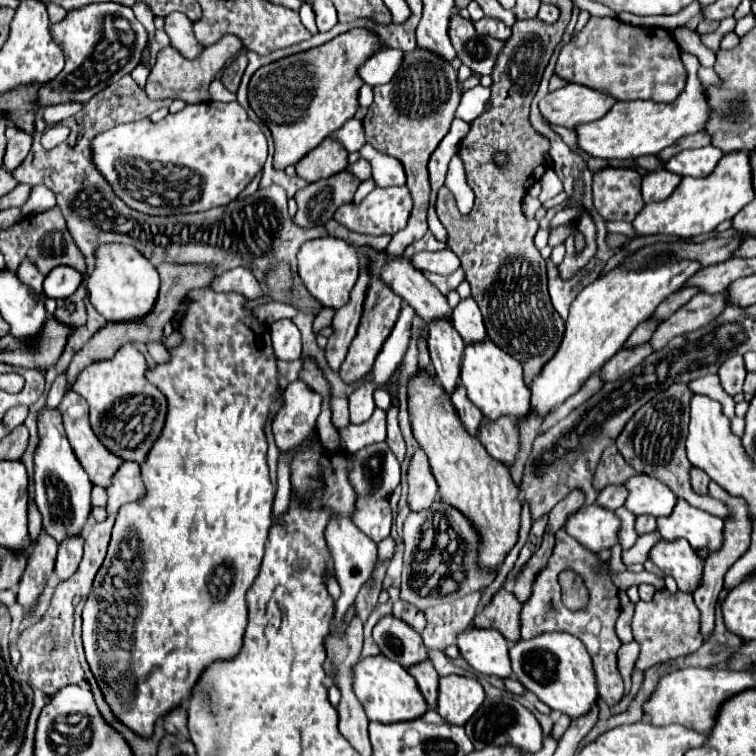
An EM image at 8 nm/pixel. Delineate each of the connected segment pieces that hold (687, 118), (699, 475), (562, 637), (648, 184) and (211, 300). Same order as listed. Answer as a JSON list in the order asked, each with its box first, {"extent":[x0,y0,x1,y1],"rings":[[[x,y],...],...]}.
[{"extent":[576,49,708,159],"rings":[[[680,49],[680,57],[688,69],[688,83],[676,101],[618,101],[602,119],[576,127],[578,149],[584,151],[588,157],[598,159],[636,159],[642,155],[656,155],[664,147],[670,147],[676,139],[702,131],[708,117],[708,105],[704,87],[696,75],[700,63],[692,53],[684,49]]]},{"extent":[690,467,710,495],"rings":[[[692,467],[690,481],[692,481],[692,487],[694,487],[694,491],[696,491],[698,495],[708,495],[708,483],[710,483],[710,477],[708,477],[704,471]]]},{"extent":[510,633,598,719],"rings":[[[542,633],[532,641],[520,639],[510,647],[514,677],[532,691],[552,711],[560,711],[570,719],[590,713],[598,701],[598,683],[588,651],[570,633]]]},{"extent":[642,169,680,203],"rings":[[[666,169],[654,171],[642,179],[642,197],[644,203],[654,203],[654,201],[664,201],[672,195],[672,191],[678,187],[680,177],[668,173]]]},{"extent":[82,289,280,737],"rings":[[[196,289],[190,293],[192,303],[188,307],[188,311],[182,317],[174,317],[174,321],[178,323],[184,341],[180,347],[172,349],[170,355],[170,363],[166,365],[156,365],[154,369],[148,371],[148,379],[160,389],[164,391],[166,399],[168,399],[168,421],[164,425],[164,433],[160,435],[160,441],[156,441],[156,445],[152,447],[152,453],[148,453],[146,463],[142,465],[142,479],[146,485],[146,495],[140,501],[128,503],[120,509],[118,517],[116,517],[116,525],[112,531],[112,541],[108,547],[108,561],[104,561],[104,565],[108,565],[108,569],[100,569],[100,571],[108,571],[110,573],[124,573],[124,579],[136,579],[138,587],[140,587],[140,595],[138,595],[138,615],[134,619],[134,631],[132,631],[132,647],[126,655],[128,665],[112,665],[112,661],[108,663],[108,667],[102,665],[102,651],[99,646],[100,641],[100,617],[108,619],[108,605],[100,599],[96,599],[94,595],[84,605],[82,611],[82,642],[90,671],[94,673],[98,687],[100,687],[100,675],[104,675],[104,669],[108,669],[108,687],[100,687],[104,701],[108,703],[108,707],[112,709],[114,717],[126,725],[128,729],[132,729],[136,735],[140,737],[152,737],[154,733],[154,725],[160,717],[168,715],[172,709],[180,707],[186,703],[186,699],[190,699],[194,685],[198,683],[200,675],[208,669],[208,665],[216,663],[216,661],[226,661],[228,657],[236,657],[240,653],[242,647],[242,637],[244,637],[244,629],[246,629],[246,619],[248,619],[248,609],[246,609],[246,591],[252,587],[254,579],[258,577],[258,567],[262,563],[264,557],[264,543],[268,539],[268,529],[272,525],[272,501],[274,501],[274,485],[270,483],[268,477],[268,465],[266,465],[266,435],[264,435],[264,425],[268,415],[276,413],[276,407],[280,407],[280,395],[276,395],[276,355],[272,353],[272,343],[268,337],[268,327],[262,325],[252,311],[244,309],[246,299],[238,293],[214,293],[210,289]]]}]

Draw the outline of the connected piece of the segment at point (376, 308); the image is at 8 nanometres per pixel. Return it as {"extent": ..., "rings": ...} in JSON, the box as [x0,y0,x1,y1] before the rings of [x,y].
{"extent":[340,279,402,385],"rings":[[[372,279],[372,285],[368,289],[368,297],[364,303],[364,317],[360,319],[360,329],[350,345],[346,361],[340,367],[340,377],[346,385],[356,383],[360,377],[364,377],[372,369],[372,361],[376,359],[376,353],[380,353],[384,341],[388,339],[388,333],[392,331],[392,327],[400,315],[400,309],[402,309],[402,299],[384,281]]]}

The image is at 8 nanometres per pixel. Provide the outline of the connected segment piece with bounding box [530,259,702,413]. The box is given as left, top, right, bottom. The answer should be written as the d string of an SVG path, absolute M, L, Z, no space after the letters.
M684 259L670 265L640 269L626 269L626 265L618 265L612 271L600 275L588 287L584 287L570 305L566 333L560 349L542 369L540 377L530 385L532 409L538 413L548 413L556 405L564 403L570 395L574 395L592 373L602 369L602 365L618 349L624 347L634 327L640 321L648 319L668 295L680 291L700 269L702 265L698 261Z

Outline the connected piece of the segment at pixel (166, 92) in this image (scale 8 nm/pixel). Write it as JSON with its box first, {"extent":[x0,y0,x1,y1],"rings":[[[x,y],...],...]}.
{"extent":[146,35,242,105],"rings":[[[232,35],[220,39],[216,45],[206,47],[204,53],[196,61],[188,61],[188,59],[180,57],[180,53],[176,53],[174,47],[166,47],[166,49],[162,49],[158,53],[156,65],[152,67],[152,71],[148,75],[146,93],[154,101],[160,101],[160,99],[180,99],[180,101],[184,101],[188,105],[192,105],[192,103],[204,103],[204,101],[210,99],[210,95],[208,95],[210,83],[224,69],[224,65],[228,63],[228,59],[232,55],[236,55],[240,49],[242,49],[240,39],[232,37]]]}

